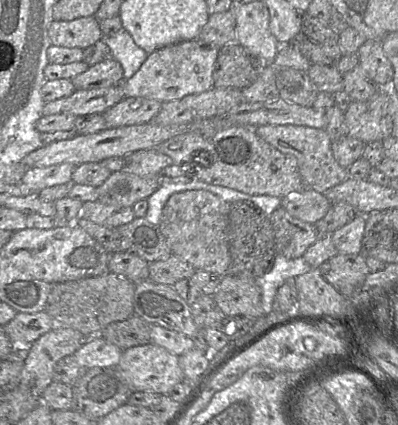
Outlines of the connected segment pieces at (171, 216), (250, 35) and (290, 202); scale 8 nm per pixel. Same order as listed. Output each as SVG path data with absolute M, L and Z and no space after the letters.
M209 191L177 192L166 201L158 226L172 255L188 262L195 270L224 276L230 266L229 211L230 204Z
M263 1L235 4L236 41L259 63L272 62L280 47L269 28L269 11Z
M304 188L299 193L282 198L281 206L293 217L315 224L327 214L331 202L323 193Z

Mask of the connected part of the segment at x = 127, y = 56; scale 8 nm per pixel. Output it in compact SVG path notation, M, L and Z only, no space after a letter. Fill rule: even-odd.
M124 28L111 36L103 35L102 40L110 48L112 58L122 66L124 79L132 77L147 59L148 54L135 44L131 35Z

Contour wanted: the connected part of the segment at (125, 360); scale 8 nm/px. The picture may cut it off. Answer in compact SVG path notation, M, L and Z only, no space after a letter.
M153 343L123 350L117 367L132 392L147 391L167 395L176 384L185 380L179 365L179 356Z

